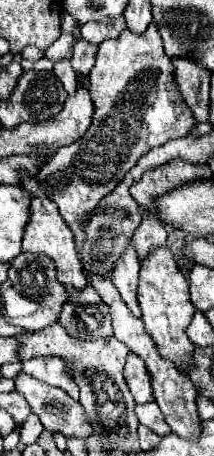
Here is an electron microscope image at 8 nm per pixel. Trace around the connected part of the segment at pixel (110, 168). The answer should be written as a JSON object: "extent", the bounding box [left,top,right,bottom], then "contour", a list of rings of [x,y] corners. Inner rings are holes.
{"extent":[36,21,194,255],"contour":[[[152,21],[144,33],[134,33],[128,27],[116,37],[106,39],[100,43],[96,53],[96,63],[88,75],[88,91],[94,101],[94,115],[92,125],[88,131],[78,139],[76,143],[62,147],[46,161],[46,165],[36,173],[36,179],[50,197],[58,209],[66,225],[74,231],[76,237],[76,249],[82,255],[84,241],[86,241],[86,223],[94,207],[102,197],[106,197],[114,187],[122,181],[122,177],[136,165],[136,161],[146,155],[152,147],[160,147],[170,139],[186,137],[190,127],[194,125],[194,119],[190,115],[190,109],[182,103],[182,97],[176,91],[174,85],[174,67],[170,57],[166,57],[162,47],[162,37],[158,33],[158,25]]]}

